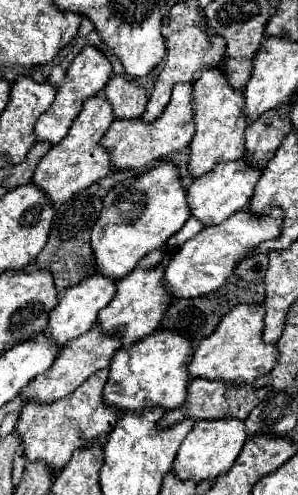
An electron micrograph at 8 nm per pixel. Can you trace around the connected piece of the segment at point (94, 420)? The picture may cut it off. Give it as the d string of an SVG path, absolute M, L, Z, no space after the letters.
M108 368L94 372L82 386L78 386L68 398L60 402L52 402L48 406L24 406L20 410L20 418L16 422L16 434L22 440L24 460L26 462L46 462L46 466L58 474L66 462L72 458L74 450L84 448L92 440L106 436L112 432L118 414L110 406L102 402L102 390L108 378Z

